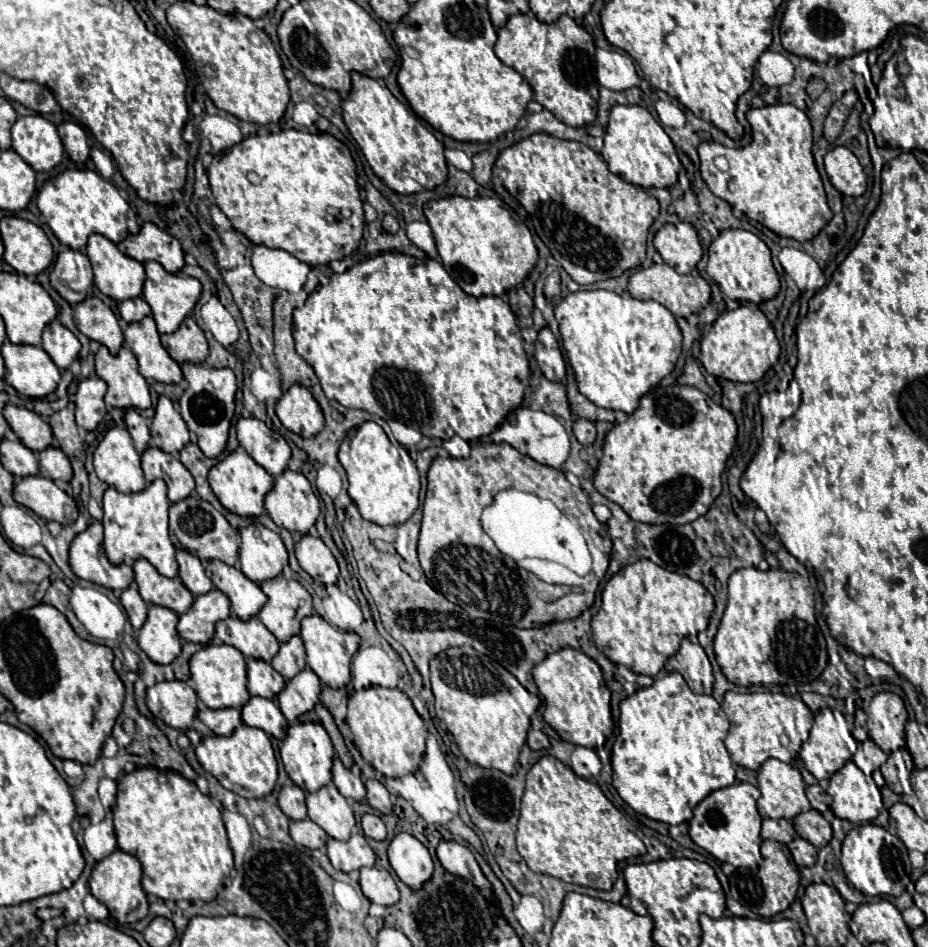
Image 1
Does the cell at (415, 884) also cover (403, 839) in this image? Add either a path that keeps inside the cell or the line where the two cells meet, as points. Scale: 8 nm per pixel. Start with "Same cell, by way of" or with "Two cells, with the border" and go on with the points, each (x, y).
Same cell, by way of (415, 864)

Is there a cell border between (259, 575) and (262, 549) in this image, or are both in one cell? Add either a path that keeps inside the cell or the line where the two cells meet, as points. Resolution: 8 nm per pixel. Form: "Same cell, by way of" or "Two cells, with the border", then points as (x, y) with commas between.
Same cell, by way of (253, 562)

